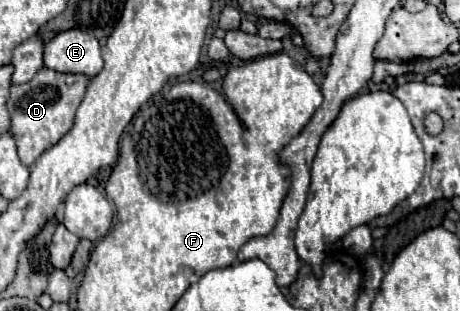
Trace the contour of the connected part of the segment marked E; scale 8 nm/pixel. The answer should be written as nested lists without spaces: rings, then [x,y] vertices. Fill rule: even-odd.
[[[67,29],[45,45],[45,67],[59,73],[79,73],[93,79],[101,67],[99,41],[83,29]]]

